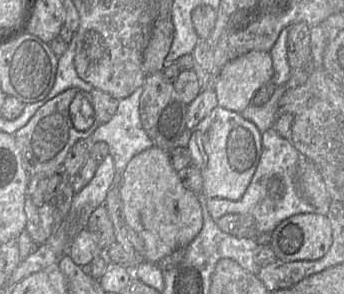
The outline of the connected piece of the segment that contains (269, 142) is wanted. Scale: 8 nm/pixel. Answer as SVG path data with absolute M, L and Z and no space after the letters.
M274 128L262 133L262 153L256 171L243 196L237 200L208 198L207 209L214 221L225 214L239 213L254 218L258 234L271 234L276 226L300 213L317 213L317 209L297 193L298 161L301 154L289 137L282 137Z

